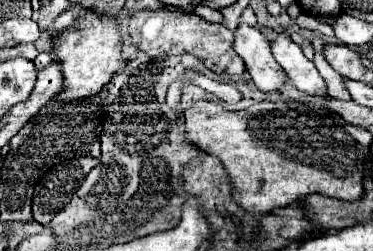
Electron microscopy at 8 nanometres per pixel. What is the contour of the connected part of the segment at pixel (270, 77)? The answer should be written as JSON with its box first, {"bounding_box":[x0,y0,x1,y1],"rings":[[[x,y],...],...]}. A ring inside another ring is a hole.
{"bounding_box":[233,24,287,92],"rings":[[[239,24],[233,34],[235,34],[233,48],[243,60],[253,84],[261,92],[271,92],[281,88],[287,80],[287,74],[275,62],[271,54],[271,44],[263,36],[263,32],[247,24]]]}

